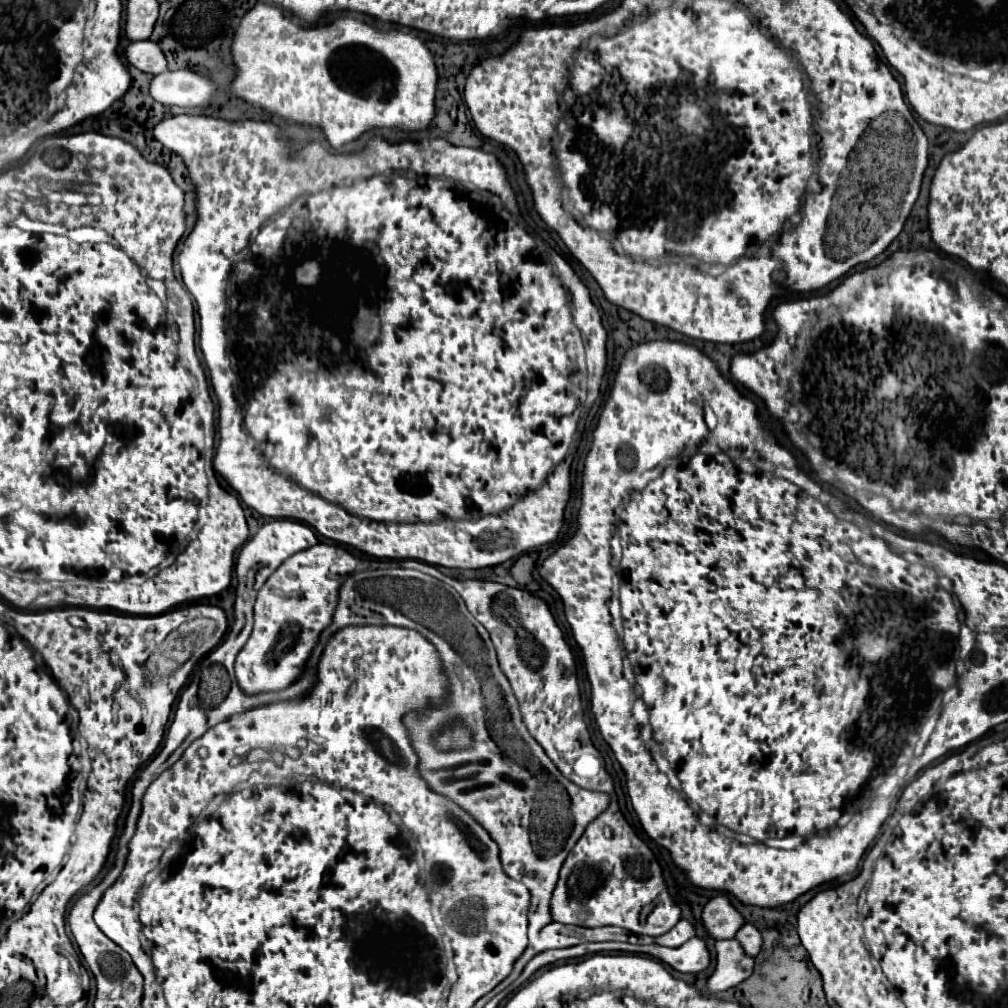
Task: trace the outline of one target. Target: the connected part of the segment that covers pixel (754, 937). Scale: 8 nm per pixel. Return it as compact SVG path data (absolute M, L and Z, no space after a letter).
M744 924L734 938L740 942L740 946L746 952L746 956L756 956L760 952L762 936L760 936L760 932L752 924Z

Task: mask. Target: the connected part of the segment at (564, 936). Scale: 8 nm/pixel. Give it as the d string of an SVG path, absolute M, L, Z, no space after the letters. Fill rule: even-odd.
M386 568L386 570L368 570L368 572L360 572L360 576L350 576L350 578L348 578L348 582L344 582L344 588L340 590L340 596L338 596L338 606L336 606L336 610L334 610L334 618L332 618L332 624L330 624L328 628L326 628L326 634L334 634L334 632L336 632L336 630L340 630L342 626L350 626L350 624L382 624L382 626L384 626L384 624L392 624L392 626L406 626L406 628L414 628L414 630L418 630L420 634L424 634L426 638L430 638L430 642L432 642L432 644L436 646L436 650L440 652L440 658L442 658L442 664L444 664L444 668L446 668L446 672L448 672L448 676L450 676L450 684L452 684L452 692L450 692L450 694L448 695L448 700L446 701L446 704L444 704L444 706L440 706L440 708L429 708L426 712L421 714L416 712L409 712L404 715L404 724L406 724L406 726L408 726L408 730L412 732L412 738L414 738L414 742L412 742L412 744L414 744L414 748L416 748L416 754L418 754L418 758L420 758L420 772L422 772L422 776L424 776L424 780L428 782L428 786L430 786L430 788L432 788L434 792L438 792L438 794L444 794L444 796L448 796L448 798L452 798L452 800L454 800L456 804L460 804L462 808L466 808L466 810L468 810L468 812L470 812L470 814L472 814L472 816L474 816L474 818L476 818L476 820L478 820L478 822L480 822L480 824L482 824L482 826L484 826L484 828L488 830L488 832L490 832L490 836L492 836L492 838L496 840L496 844L500 846L500 860L502 860L502 866L504 866L504 872L506 872L506 874L508 874L510 878L514 878L514 880L518 880L518 882L524 882L524 884L526 884L526 888L528 888L528 890L530 890L530 894L532 894L532 908L530 908L530 926L528 926L528 938L530 938L530 944L528 944L528 948L526 948L526 952L524 952L524 954L520 956L520 960L518 960L518 962L514 964L514 970L512 970L512 974L510 974L510 976L508 976L508 978L506 978L504 982L500 982L500 984L498 984L500 988L506 988L506 986L510 986L510 984L512 984L512 982L514 982L514 980L518 978L518 974L522 974L522 970L524 970L524 966L526 966L526 962L530 962L530 958L534 958L534 954L540 954L542 950L554 950L554 948L566 948L566 946L576 946L576 944L582 944L582 942L600 942L600 940L620 940L620 942L632 942L632 944L658 944L658 946L668 946L668 948L678 948L678 946L682 946L684 942L688 942L688 940L690 940L690 938L694 936L694 926L692 926L692 924L690 924L688 920L680 920L680 922L678 922L678 926L674 926L674 930L670 930L670 932L666 932L666 934L662 934L662 936L658 936L658 938L646 938L646 936L636 936L636 934L630 934L628 930L622 930L622 928L612 928L612 926L606 926L606 928L580 928L580 926L566 926L566 924L560 924L560 922L554 922L554 918L552 918L552 914L550 914L550 898L552 898L552 890L554 890L554 886L556 886L556 882L558 882L558 872L560 872L560 868L562 868L562 864L564 864L564 860L566 860L566 856L568 856L568 852L570 852L570 850L574 848L574 844L578 842L578 838L582 836L582 832L584 832L584 828L588 826L588 822L592 822L592 820L594 820L594 818L596 818L596 816L600 814L600 812L604 812L604 810L608 808L608 802L610 802L610 798L608 798L606 794L600 794L600 792L590 792L590 790L584 790L584 788L580 788L580 786L576 786L574 782L570 782L568 778L564 778L564 776L562 776L562 774L560 774L560 772L556 770L556 766L554 766L554 762L552 762L552 760L550 760L550 758L546 756L546 752L542 750L542 746L540 746L540 744L538 744L538 742L536 742L536 740L534 740L534 738L530 736L530 732L526 730L526 726L524 726L524 722L522 722L522 714L520 714L520 710L518 710L518 702L516 702L516 696L514 696L514 692L512 692L512 688L510 688L510 682L508 682L508 678L504 676L504 672L500 670L500 666L498 666L498 660L496 660L496 650L494 650L494 646L492 646L492 642L490 642L490 636L488 636L488 632L486 632L486 628L484 628L484 626L482 626L482 624L480 624L480 622L478 622L478 620L476 620L476 618L474 618L474 616L472 616L472 614L468 612L468 608L466 608L466 604L464 604L464 600L460 598L460 594L458 594L456 590L452 590L452 588L450 588L448 584L444 584L444 582L440 582L440 580L436 580L436 578L432 578L432 576L428 576L428 574L422 574L422 572L418 572L418 570L406 570L406 568ZM492 714L494 714L494 736L492 736L492 730L490 730L490 726L486 724L486 722L488 722L488 718L490 718ZM444 720L450 720L450 722L452 722L452 720L454 720L454 722L458 720L458 722L462 722L462 724L464 724L464 726L466 726L466 728L470 730L470 736L472 736L472 744L470 744L468 748L462 748L462 750L440 750L440 748L436 746L436 742L434 742L434 738L432 738L432 732L436 732L436 730L434 730L434 726L436 726L436 724L442 724ZM514 758L526 758L526 764L520 764L520 762L516 762ZM528 764L532 764L532 766L534 766L534 768L532 768L532 770L534 770L534 774L530 772L530 768L528 768ZM548 778L552 778L552 782L554 782L552 786L554 786L554 788L552 788L552 792L550 792L550 790L544 790L544 792L542 792L542 790L540 790L540 782L546 782ZM540 792L542 792L542 808L540 808L540 810L542 810L542 816L534 816L534 810L536 810L536 806L534 806L534 804L536 804L536 798L540 796Z

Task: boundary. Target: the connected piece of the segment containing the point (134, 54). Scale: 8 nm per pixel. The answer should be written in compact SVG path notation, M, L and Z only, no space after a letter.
M150 40L128 44L124 50L124 56L132 66L136 66L138 70L148 72L148 74L160 74L168 68L168 62L166 62L162 50L158 48L158 44L150 42Z

